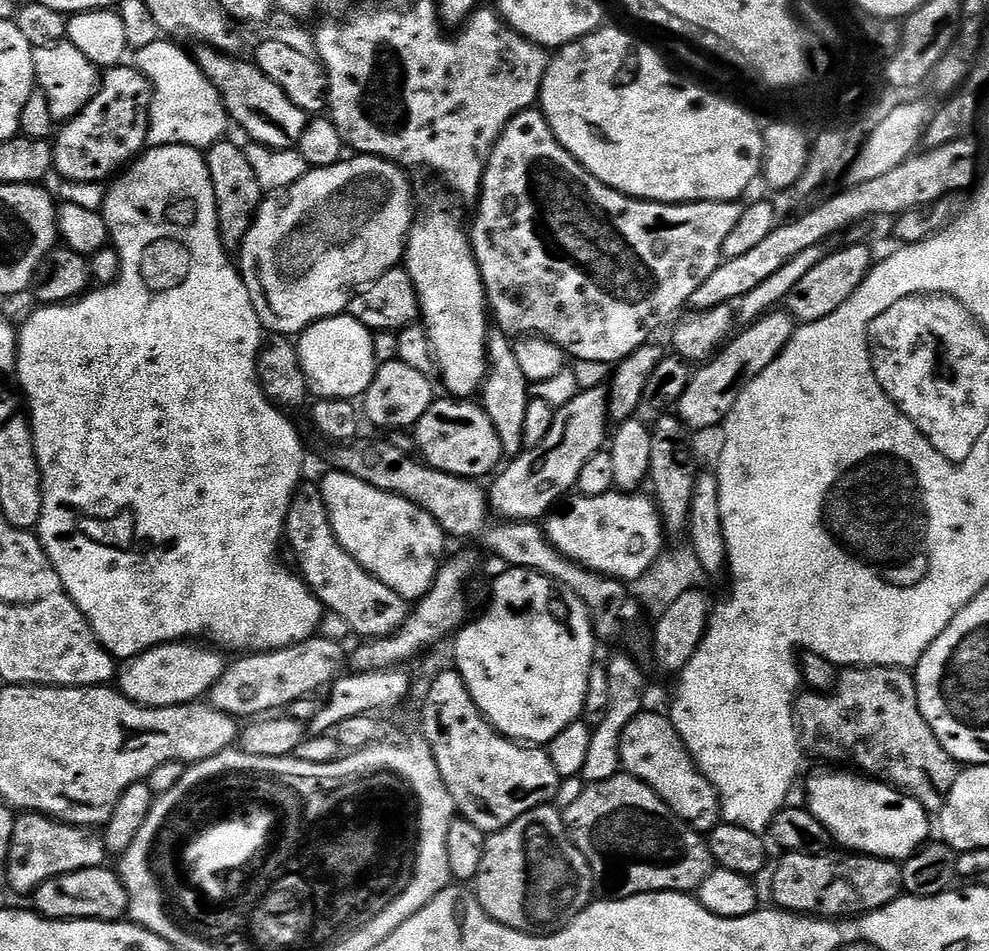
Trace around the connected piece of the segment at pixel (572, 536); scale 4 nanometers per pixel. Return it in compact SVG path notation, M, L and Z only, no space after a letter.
M613 490L597 496L569 495L559 507L548 513L542 527L550 543L566 559L573 560L575 564L581 564L600 576L611 576L621 582L633 582L646 574L651 564L659 559L666 544L663 542L666 529L660 519L660 509L656 507L655 499L651 495L643 496L642 493L640 490Z

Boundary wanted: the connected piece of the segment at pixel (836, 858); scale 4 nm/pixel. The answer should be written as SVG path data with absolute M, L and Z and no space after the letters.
M829 850L819 854L784 852L781 857L772 868L772 898L777 909L793 914L813 918L856 918L893 904L904 892L900 864L883 860L881 856Z

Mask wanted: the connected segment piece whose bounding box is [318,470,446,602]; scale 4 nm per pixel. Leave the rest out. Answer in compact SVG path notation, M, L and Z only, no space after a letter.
M331 471L318 480L318 487L322 502L326 502L330 526L338 542L371 576L390 586L390 590L394 590L401 598L409 602L422 599L436 581L436 571L440 569L442 557L445 555L446 533L438 526L438 522L434 522L434 518L430 518L430 514L426 514L426 510L414 506L414 502L386 490L378 490L354 478L349 472Z

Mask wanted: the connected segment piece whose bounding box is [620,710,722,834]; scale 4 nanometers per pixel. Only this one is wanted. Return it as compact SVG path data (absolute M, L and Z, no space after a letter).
M641 711L622 730L620 740L620 768L638 778L677 816L683 824L689 824L695 832L713 832L722 822L720 799L714 786L696 769L692 756L684 748L678 730L667 715Z

